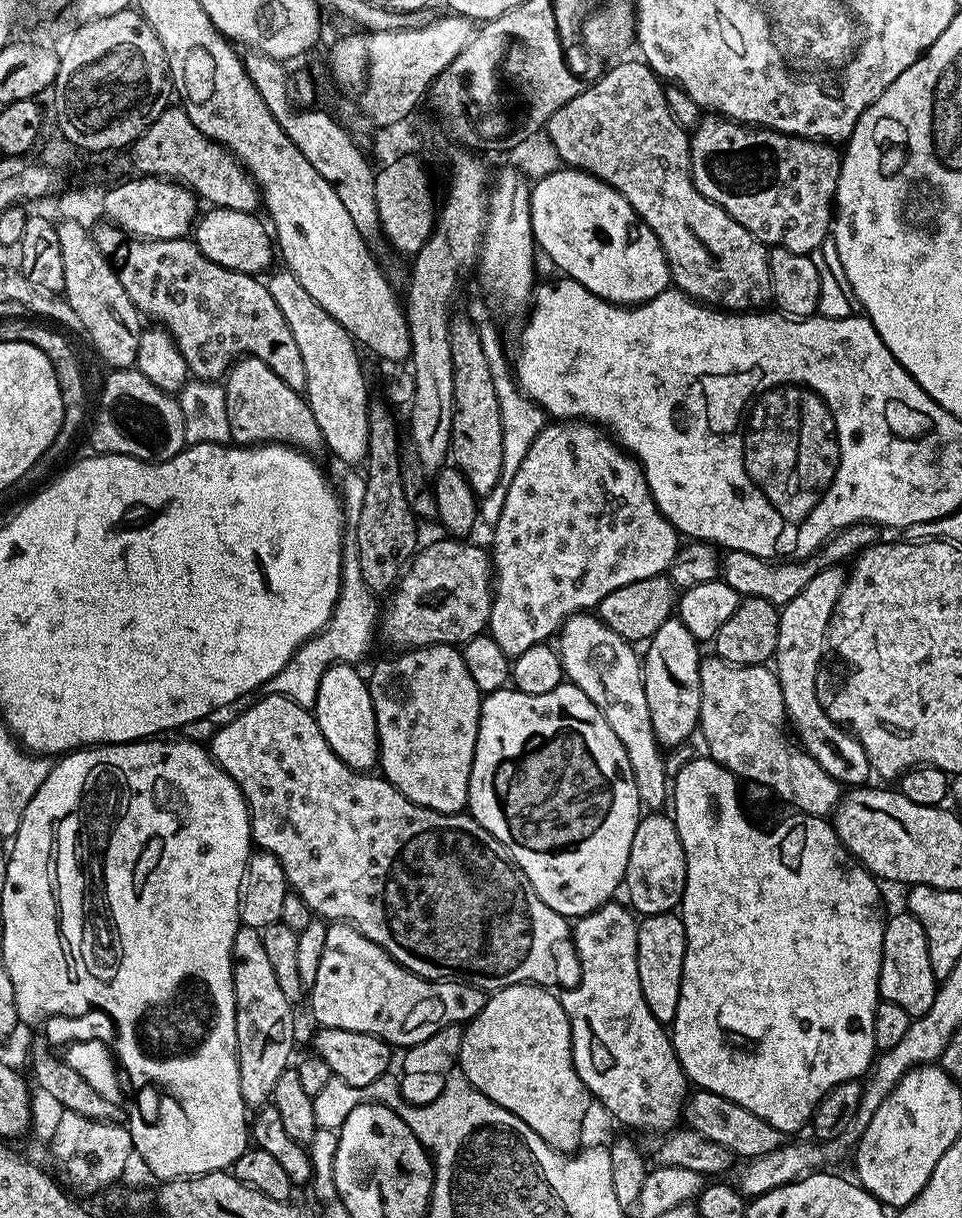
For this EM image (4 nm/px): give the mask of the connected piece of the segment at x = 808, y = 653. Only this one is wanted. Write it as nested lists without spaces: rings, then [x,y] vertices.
[[[843,567],[823,568],[814,574],[814,578],[810,578],[806,590],[802,590],[798,598],[779,609],[780,633],[774,671],[782,686],[785,715],[802,740],[801,747],[822,766],[826,774],[830,774],[842,786],[853,788],[865,785],[869,781],[867,779],[871,778],[869,759],[855,736],[829,718],[822,705],[822,696],[816,693],[816,671],[826,653],[828,623],[845,579]]]

